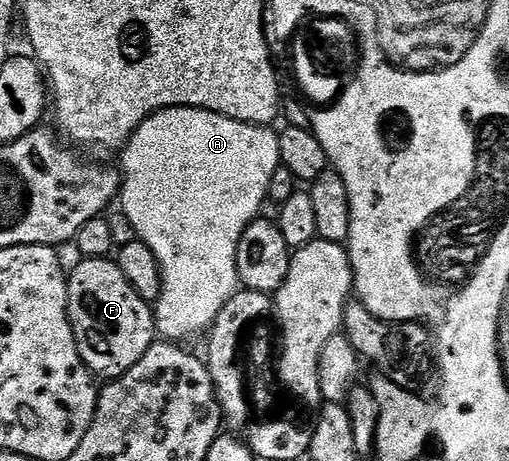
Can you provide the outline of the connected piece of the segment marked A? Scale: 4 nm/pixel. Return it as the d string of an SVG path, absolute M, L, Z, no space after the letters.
M177 105L175 109L160 109L148 119L144 119L144 123L140 123L138 130L126 142L120 156L122 156L120 212L128 215L128 223L136 227L138 240L149 247L152 255L156 255L162 272L162 290L153 306L157 332L167 341L186 343L189 337L194 337L197 333L205 334L209 330L216 315L220 315L220 307L224 307L224 303L228 303L228 299L232 299L232 295L240 288L236 267L236 247L240 247L240 235L244 235L244 231L251 223L259 220L261 213L258 212L261 211L262 204L267 204L268 183L272 183L272 171L276 171L282 163L278 133L265 125L253 125L236 119L228 119L224 115L214 113L211 109L193 109Z

